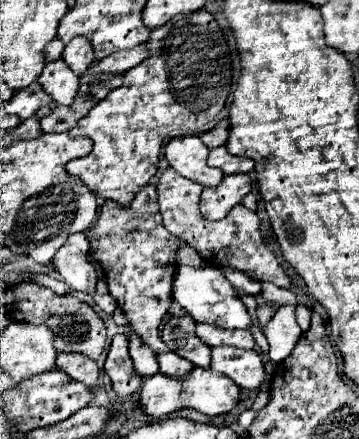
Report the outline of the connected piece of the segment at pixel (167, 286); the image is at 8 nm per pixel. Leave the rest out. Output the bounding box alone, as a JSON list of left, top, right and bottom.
[86,184,194,378]

